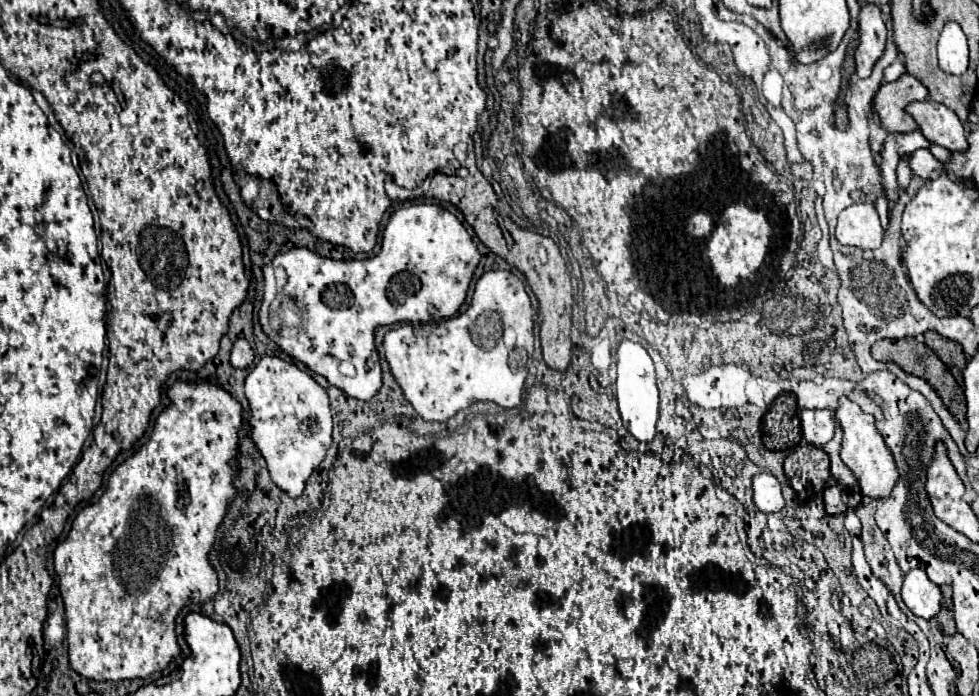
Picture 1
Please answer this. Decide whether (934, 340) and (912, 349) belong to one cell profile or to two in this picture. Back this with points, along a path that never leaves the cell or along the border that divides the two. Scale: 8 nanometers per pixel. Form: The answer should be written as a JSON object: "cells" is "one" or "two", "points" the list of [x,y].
{"cells":"two","points":[[921,339],[926,343],[926,346],[929,346],[938,355],[938,358],[948,367],[956,382],[962,386]]}

